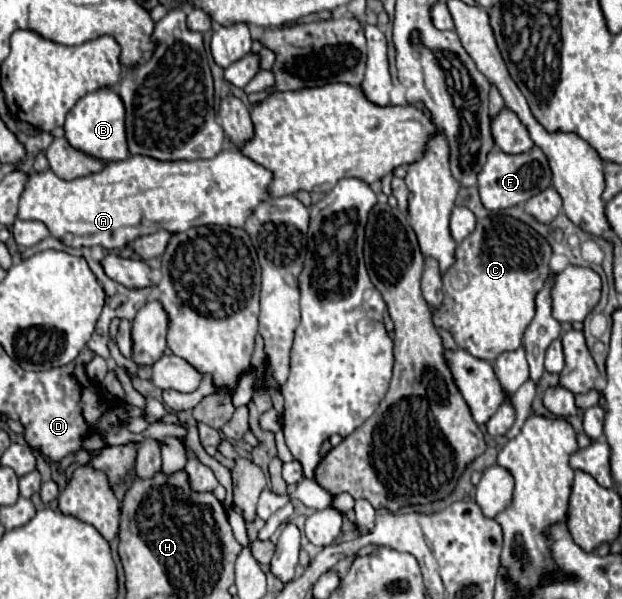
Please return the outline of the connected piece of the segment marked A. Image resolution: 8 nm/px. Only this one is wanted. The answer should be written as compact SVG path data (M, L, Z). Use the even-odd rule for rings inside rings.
M224 149L212 159L176 163L160 163L144 155L130 155L124 161L108 163L98 173L78 177L72 181L60 179L50 169L30 171L24 191L20 195L18 219L42 221L48 227L48 231L68 247L102 245L104 249L122 249L136 237L156 233L160 229L178 233L200 225L244 227L244 221L248 219L248 215L252 215L258 203L270 199L270 183L272 173L266 167L242 155L238 149Z

